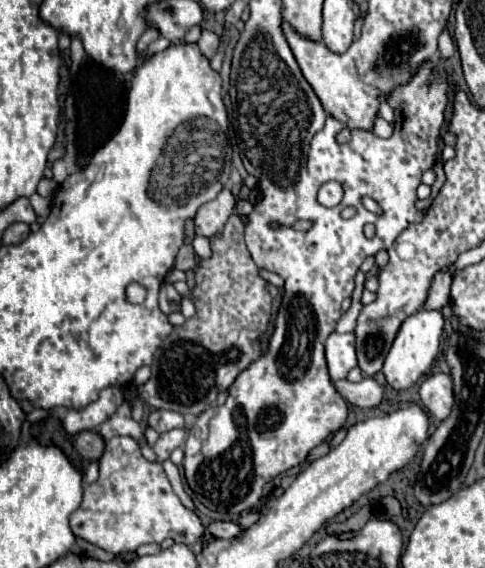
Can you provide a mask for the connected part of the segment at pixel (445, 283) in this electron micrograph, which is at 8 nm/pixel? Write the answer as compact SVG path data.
M449 271L437 273L433 277L433 285L429 289L425 309L443 309L451 301L451 283L453 283L453 273Z

